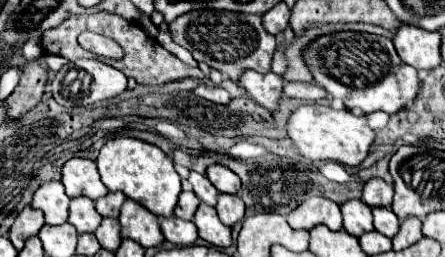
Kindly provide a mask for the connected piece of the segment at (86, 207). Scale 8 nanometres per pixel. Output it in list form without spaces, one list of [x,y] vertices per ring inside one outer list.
[[[80,195],[70,201],[70,219],[68,219],[78,233],[92,233],[98,229],[102,215],[96,211],[94,201]]]

